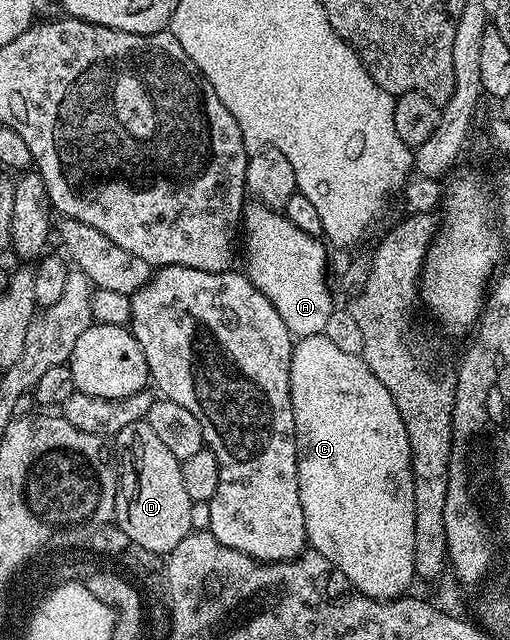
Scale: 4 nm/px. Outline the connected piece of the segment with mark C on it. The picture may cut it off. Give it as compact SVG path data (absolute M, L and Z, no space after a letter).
M320 334L318 336L304 336L292 347L291 369L289 370L289 386L291 387L291 405L293 406L293 418L295 419L295 445L299 451L299 493L301 494L301 510L305 514L305 530L307 531L307 543L314 551L321 553L340 574L351 583L351 587L363 596L368 596L374 600L390 602L406 593L411 584L411 580L416 579L415 563L413 562L413 518L415 517L415 507L413 506L413 470L411 469L411 451L409 450L409 434L405 434L405 422L401 422L401 414L397 414L397 402L393 402L393 394L377 382L377 377L373 375L373 370L363 361L362 355L350 352L347 348L342 348L335 340L330 340L330 335Z

